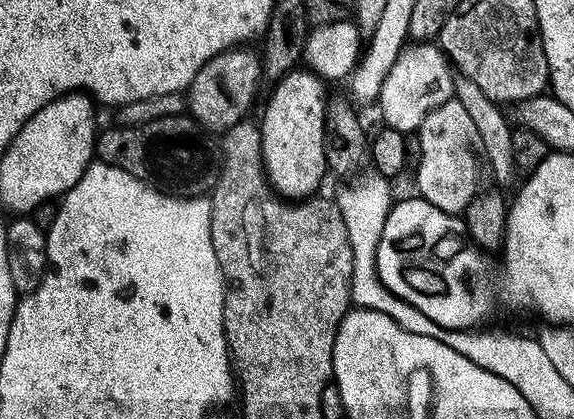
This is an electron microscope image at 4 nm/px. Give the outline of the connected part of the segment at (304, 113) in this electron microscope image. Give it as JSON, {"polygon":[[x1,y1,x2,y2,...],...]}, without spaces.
{"polygon":[[296,69,287,74,284,79,270,88,267,108,263,111,263,119,258,120,261,149,263,150,263,169,267,173,268,184,282,198,288,201,302,201,314,196,315,191,323,183,323,174,328,174,325,157,326,113,329,100,324,80,306,69]]}

